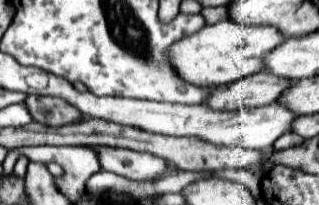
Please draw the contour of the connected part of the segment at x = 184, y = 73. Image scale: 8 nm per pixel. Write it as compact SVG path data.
M231 20L203 26L197 34L177 40L167 50L169 64L177 70L177 76L195 86L219 86L231 84L243 76L251 76L263 70L263 56L285 40L273 26L241 26Z

